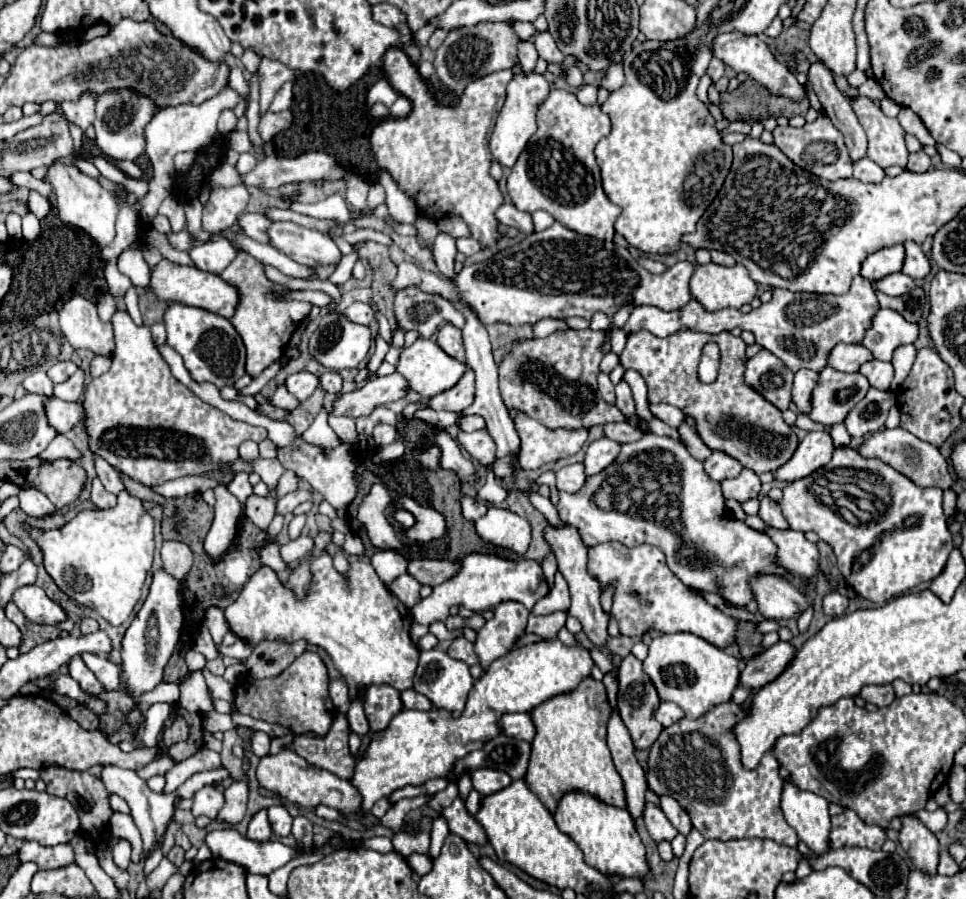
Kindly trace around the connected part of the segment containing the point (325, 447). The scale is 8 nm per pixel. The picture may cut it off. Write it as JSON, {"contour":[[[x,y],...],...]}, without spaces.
{"contour":[[[322,409],[318,413],[318,417],[314,419],[314,423],[302,433],[302,439],[306,443],[310,443],[310,445],[318,445],[324,453],[330,453],[330,449],[334,449],[334,447],[340,445],[338,435],[328,425],[328,413],[326,413],[326,409]]]}

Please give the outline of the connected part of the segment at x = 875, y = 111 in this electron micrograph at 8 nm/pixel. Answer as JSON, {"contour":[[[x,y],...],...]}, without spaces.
{"contour":[[[850,97],[854,99],[854,109],[860,125],[868,135],[868,155],[874,163],[884,169],[890,165],[906,165],[908,151],[904,145],[904,133],[898,119],[888,119],[882,109],[868,97]]]}

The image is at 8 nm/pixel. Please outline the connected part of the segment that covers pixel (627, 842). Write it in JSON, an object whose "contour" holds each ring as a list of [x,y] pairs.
{"contour":[[[574,789],[560,797],[556,813],[554,813],[556,825],[562,833],[572,837],[576,845],[584,851],[586,863],[596,867],[598,871],[606,875],[618,875],[618,877],[644,877],[648,873],[646,863],[646,849],[636,833],[634,819],[626,809],[608,805],[594,797],[592,793]]]}

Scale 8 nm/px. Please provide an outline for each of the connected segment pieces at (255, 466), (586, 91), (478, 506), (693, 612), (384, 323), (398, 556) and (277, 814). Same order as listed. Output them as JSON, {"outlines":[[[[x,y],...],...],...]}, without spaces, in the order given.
{"outlines":[[[[238,459],[234,465],[232,465],[232,471],[238,473],[238,471],[256,471],[262,481],[269,487],[269,492],[266,497],[273,498],[276,494],[276,483],[280,479],[280,475],[284,473],[284,467],[280,465],[278,459],[258,459],[254,463],[248,463],[248,461],[242,461]]],[[[584,85],[584,87],[580,87],[580,91],[578,91],[578,101],[580,101],[582,105],[594,105],[594,103],[596,103],[596,91],[598,91],[598,87],[594,87],[594,85]]],[[[468,495],[462,497],[462,513],[468,521],[478,521],[484,513],[488,511],[486,503],[484,501],[478,501],[478,499],[472,499]]],[[[602,543],[590,547],[588,555],[590,555],[588,571],[600,581],[600,585],[606,587],[610,581],[616,583],[614,605],[610,613],[612,617],[616,617],[622,635],[640,637],[650,629],[660,633],[688,631],[720,649],[726,649],[736,641],[738,621],[722,615],[716,607],[708,605],[702,597],[698,597],[692,589],[688,589],[670,571],[664,553],[658,547],[638,545],[636,549],[630,549],[622,543]]],[[[371,304],[371,307],[376,311],[376,320],[379,324],[379,334],[382,338],[391,345],[392,343],[392,334],[391,334],[391,326],[382,313],[380,313],[378,307],[375,304]]],[[[394,549],[376,551],[376,555],[372,555],[370,561],[384,585],[390,585],[398,575],[406,573],[408,569],[408,559],[400,551],[394,551]]],[[[270,805],[268,807],[268,819],[272,825],[272,831],[276,837],[288,837],[292,831],[294,817],[288,813],[284,805]]]]}

